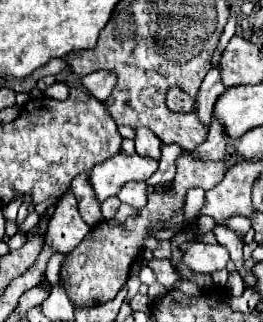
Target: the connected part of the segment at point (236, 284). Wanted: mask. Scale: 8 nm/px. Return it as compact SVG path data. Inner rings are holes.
M234 270L234 272L230 272L230 276L228 276L228 282L226 282L226 290L232 294L232 296L240 296L242 292L244 292L244 282L242 282L242 278L238 276L238 272Z

